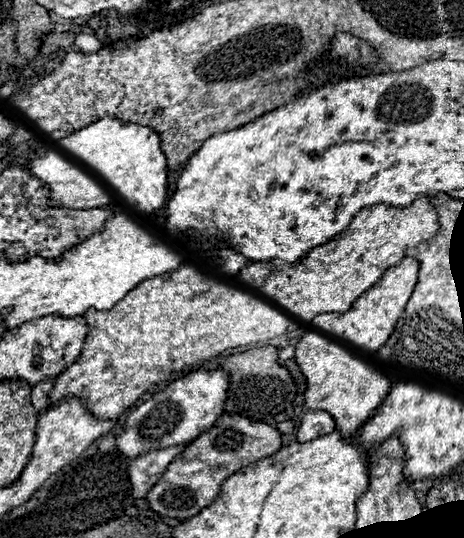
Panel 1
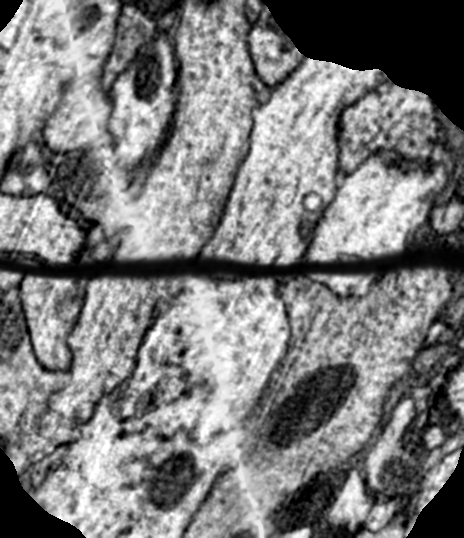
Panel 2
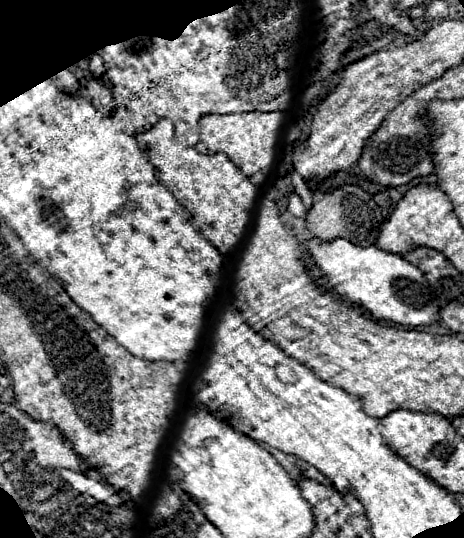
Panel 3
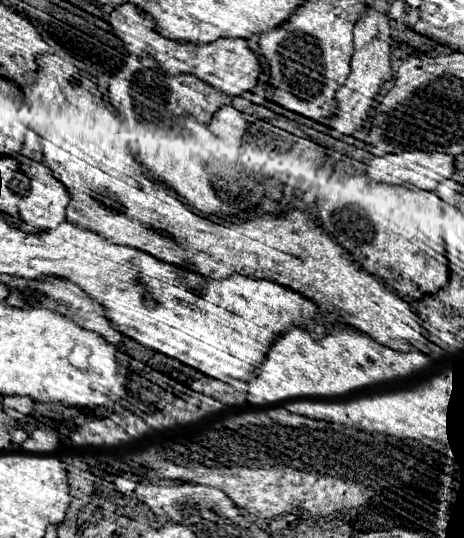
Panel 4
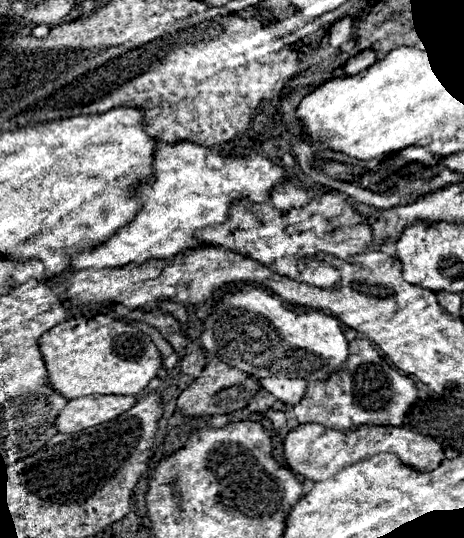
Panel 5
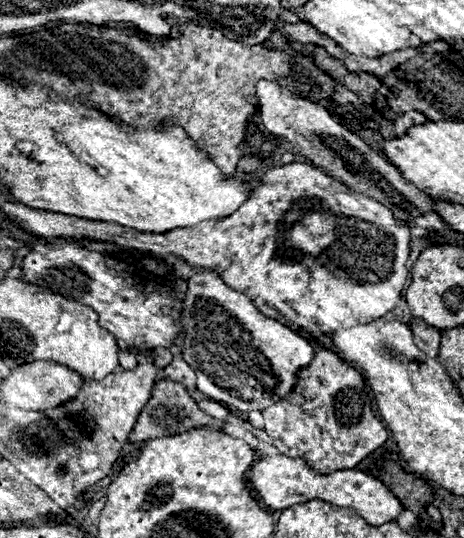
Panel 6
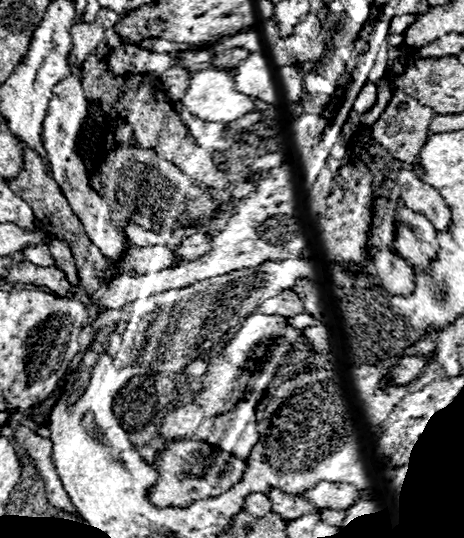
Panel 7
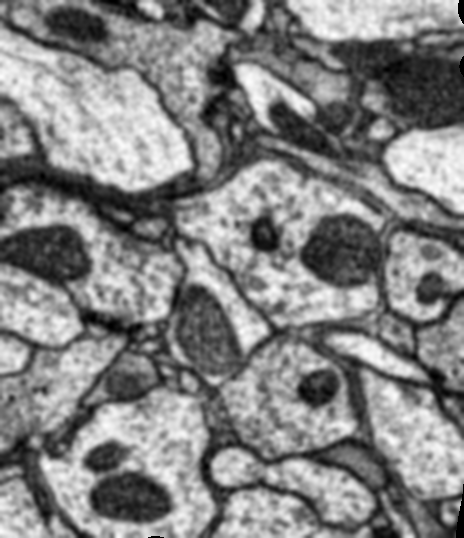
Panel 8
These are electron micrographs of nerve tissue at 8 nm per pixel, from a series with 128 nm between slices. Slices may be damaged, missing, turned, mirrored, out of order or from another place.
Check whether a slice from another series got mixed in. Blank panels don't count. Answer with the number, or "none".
7

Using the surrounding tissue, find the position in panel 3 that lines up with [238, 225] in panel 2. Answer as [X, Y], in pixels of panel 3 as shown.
[253, 340]

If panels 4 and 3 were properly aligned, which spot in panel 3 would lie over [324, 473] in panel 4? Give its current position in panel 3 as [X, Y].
[25, 327]

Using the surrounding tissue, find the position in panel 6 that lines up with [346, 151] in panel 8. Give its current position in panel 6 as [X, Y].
[370, 152]

